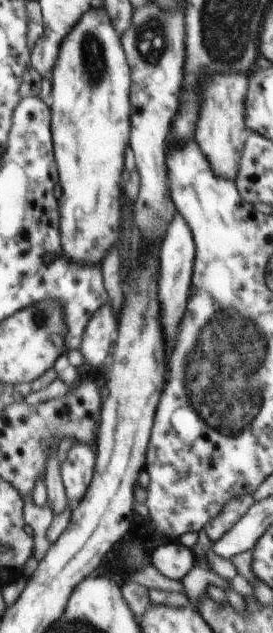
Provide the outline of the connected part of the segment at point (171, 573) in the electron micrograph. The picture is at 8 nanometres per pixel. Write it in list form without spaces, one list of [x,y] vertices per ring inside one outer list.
[[[179,541],[159,545],[149,555],[154,565],[165,577],[182,581],[185,575],[197,564],[193,550],[183,546]]]

